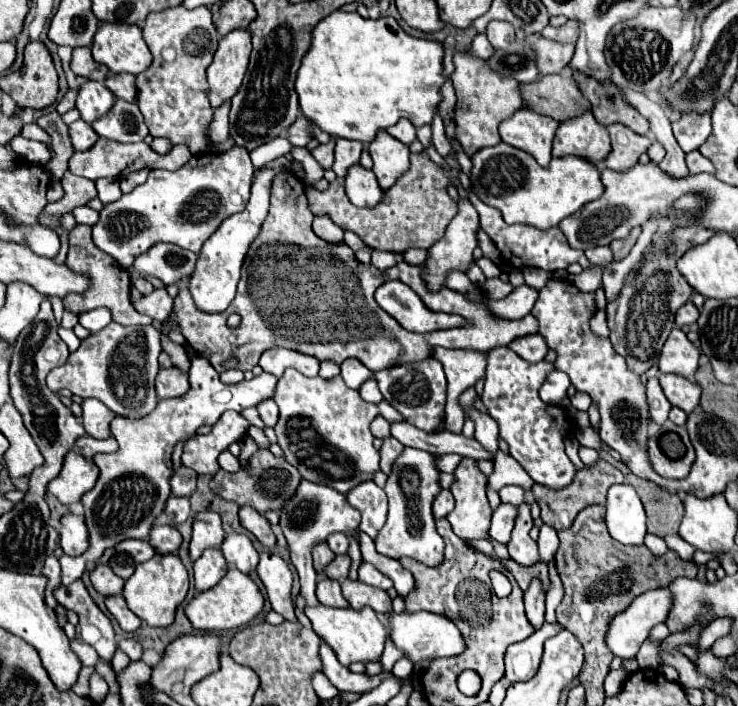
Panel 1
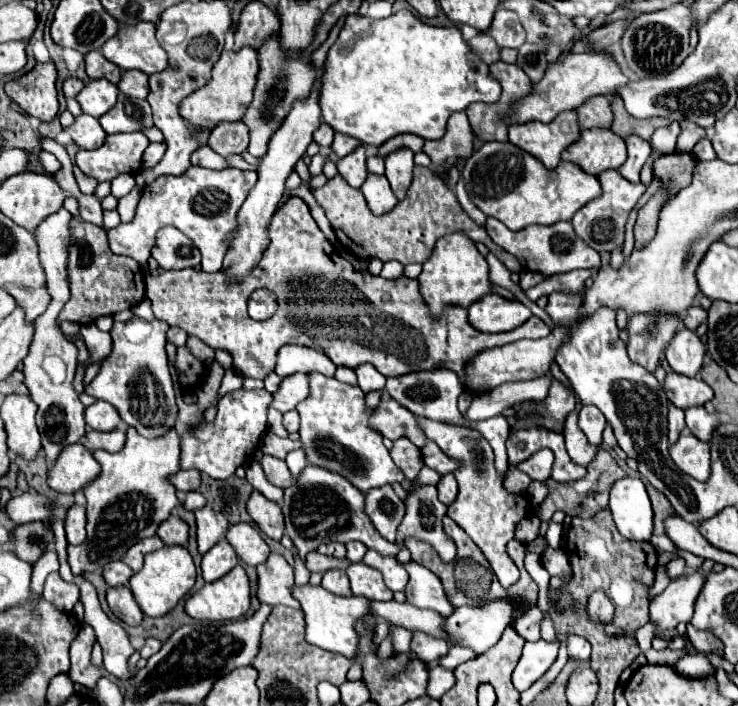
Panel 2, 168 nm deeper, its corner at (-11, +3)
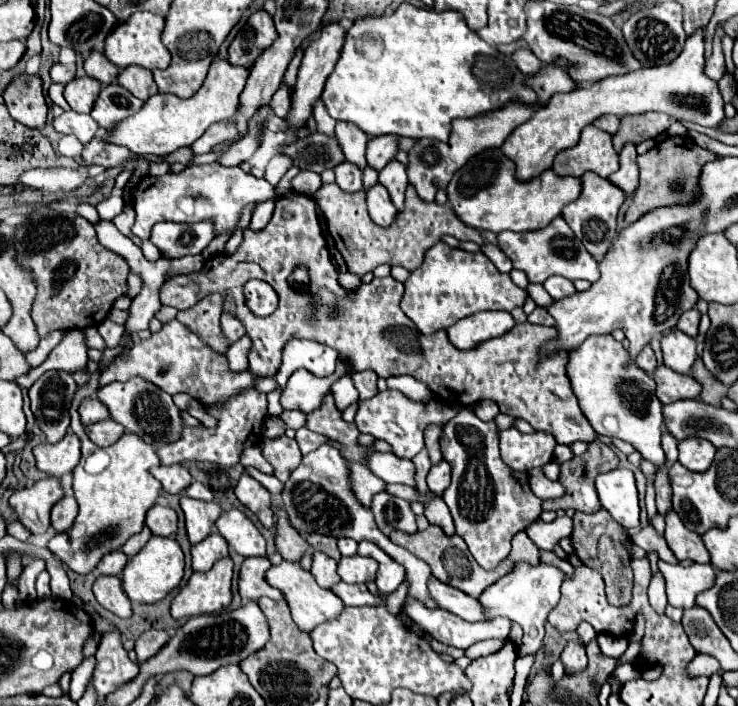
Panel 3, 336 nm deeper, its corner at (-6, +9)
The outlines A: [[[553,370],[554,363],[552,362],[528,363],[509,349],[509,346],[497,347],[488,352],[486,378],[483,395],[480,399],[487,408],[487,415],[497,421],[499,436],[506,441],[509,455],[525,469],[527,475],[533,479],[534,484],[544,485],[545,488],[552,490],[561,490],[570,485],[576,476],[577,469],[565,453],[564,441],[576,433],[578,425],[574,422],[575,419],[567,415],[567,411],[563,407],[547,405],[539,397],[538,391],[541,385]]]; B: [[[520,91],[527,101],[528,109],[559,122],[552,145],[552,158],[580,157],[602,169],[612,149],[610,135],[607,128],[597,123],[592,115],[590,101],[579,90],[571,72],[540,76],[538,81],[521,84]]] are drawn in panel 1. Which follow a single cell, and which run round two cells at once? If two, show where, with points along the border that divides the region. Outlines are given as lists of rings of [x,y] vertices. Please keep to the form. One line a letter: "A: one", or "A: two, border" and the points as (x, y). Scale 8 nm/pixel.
A: one
B: two, border (590, 111), (579, 113), (559, 123)

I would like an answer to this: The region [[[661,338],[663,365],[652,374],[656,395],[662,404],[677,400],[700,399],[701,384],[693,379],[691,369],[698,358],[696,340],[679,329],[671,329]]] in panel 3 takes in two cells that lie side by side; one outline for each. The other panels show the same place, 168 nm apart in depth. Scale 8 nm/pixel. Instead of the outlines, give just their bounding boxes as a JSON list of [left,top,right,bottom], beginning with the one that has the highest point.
[[660,329,698,374],[652,364,701,405]]

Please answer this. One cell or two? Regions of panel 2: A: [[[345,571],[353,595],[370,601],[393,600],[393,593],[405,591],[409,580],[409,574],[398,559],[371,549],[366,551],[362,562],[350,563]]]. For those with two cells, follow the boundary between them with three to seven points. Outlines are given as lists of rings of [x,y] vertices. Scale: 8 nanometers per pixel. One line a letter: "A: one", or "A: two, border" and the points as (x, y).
A: two, border (362, 562), (381, 573), (383, 582), (392, 593)

